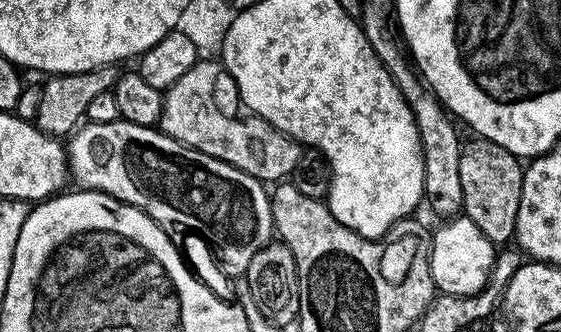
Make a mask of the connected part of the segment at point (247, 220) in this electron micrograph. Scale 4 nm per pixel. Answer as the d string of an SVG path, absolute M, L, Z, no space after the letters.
M122 119L102 124L86 123L72 133L67 155L69 176L77 179L82 189L106 192L116 200L135 206L166 230L178 228L181 234L202 236L213 251L218 266L230 278L244 277L247 266L251 266L251 258L255 258L255 254L259 254L259 250L266 248L274 239L273 211L269 205L271 196L262 181L219 158L211 158L180 144L156 127L139 126Z

